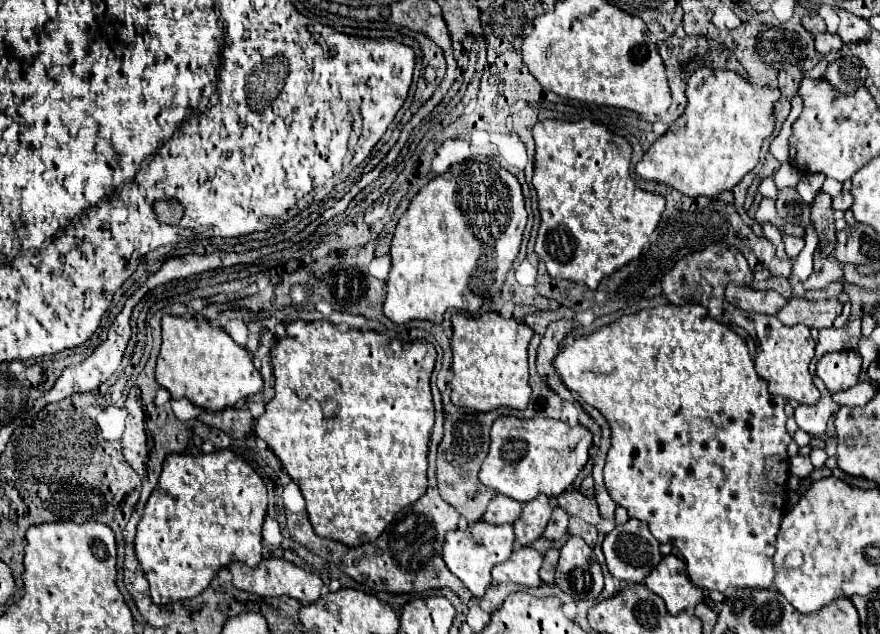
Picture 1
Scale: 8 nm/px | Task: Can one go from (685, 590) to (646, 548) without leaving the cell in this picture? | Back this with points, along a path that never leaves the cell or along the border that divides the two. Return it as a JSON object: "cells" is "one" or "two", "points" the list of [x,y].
{"cells":"two","points":[[643,582],[645,580],[645,577],[647,575],[650,575],[650,572],[653,571],[653,569],[657,567],[657,565],[663,560],[664,556]]}

